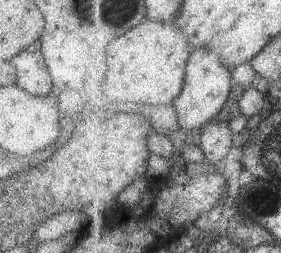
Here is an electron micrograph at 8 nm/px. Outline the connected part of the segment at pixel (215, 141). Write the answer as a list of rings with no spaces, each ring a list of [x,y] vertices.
[[[218,121],[206,126],[199,141],[205,162],[218,162],[230,152],[230,148],[233,146],[232,142],[234,142],[234,133],[230,128],[229,122]]]

